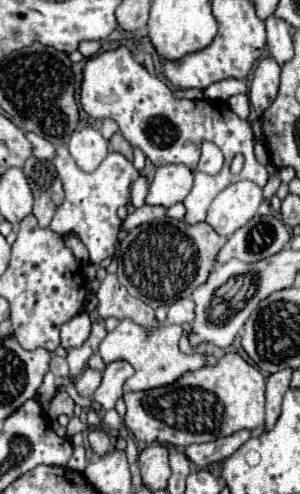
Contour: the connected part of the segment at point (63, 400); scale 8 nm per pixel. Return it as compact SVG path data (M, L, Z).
M59 388L57 396L51 400L51 404L47 408L47 414L49 414L51 420L55 420L59 414L73 416L73 410L75 410L75 402L71 400L71 396L63 388Z

